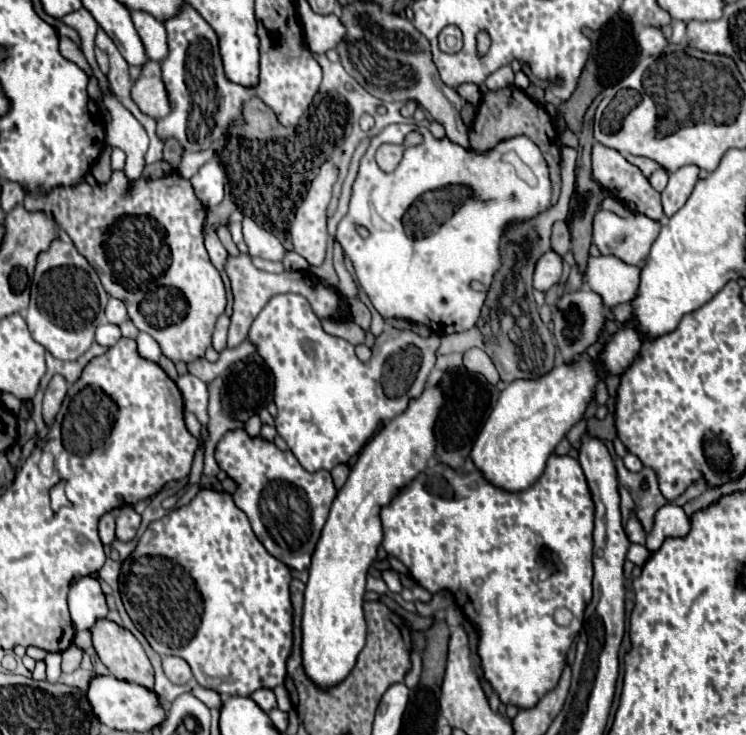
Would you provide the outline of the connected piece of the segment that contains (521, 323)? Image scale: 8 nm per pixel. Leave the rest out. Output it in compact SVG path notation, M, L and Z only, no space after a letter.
M562 149L562 195L558 203L540 215L508 225L500 241L502 267L496 271L490 289L486 291L486 303L476 325L464 333L452 333L442 337L440 353L464 351L464 345L484 349L494 361L500 379L510 383L514 379L538 379L556 365L556 345L548 327L540 321L534 297L532 297L532 275L536 261L550 251L550 227L554 221L568 215L568 203L574 193L574 167L576 151Z

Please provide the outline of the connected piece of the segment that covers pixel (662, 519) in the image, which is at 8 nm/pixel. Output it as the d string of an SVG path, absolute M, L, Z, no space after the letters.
M668 503L660 507L654 515L654 527L646 537L646 549L654 551L662 545L666 537L684 537L690 531L690 519L682 507Z

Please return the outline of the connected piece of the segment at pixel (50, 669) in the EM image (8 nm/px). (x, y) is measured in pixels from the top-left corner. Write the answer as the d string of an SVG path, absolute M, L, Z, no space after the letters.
M48 653L46 657L44 657L44 663L46 663L46 673L48 673L48 679L52 681L52 683L56 683L58 681L58 677L60 677L60 653Z

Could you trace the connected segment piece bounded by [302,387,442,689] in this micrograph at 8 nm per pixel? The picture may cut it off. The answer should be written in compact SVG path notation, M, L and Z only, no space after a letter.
M428 387L420 399L410 401L402 415L388 421L386 427L366 443L346 485L332 503L330 517L312 553L302 609L302 667L306 677L320 689L330 689L344 681L354 669L358 653L364 649L366 621L362 605L368 567L382 543L380 509L434 457L434 421L440 407L440 387Z

